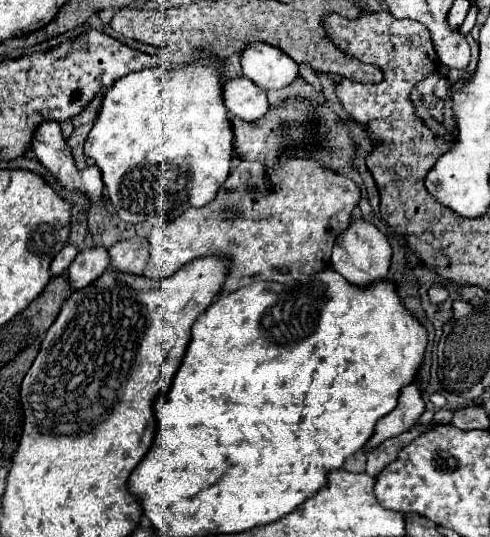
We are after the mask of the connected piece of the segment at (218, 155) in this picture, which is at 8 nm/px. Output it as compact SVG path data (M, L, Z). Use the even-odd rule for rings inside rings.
M197 48L191 62L181 70L147 68L119 78L103 96L99 118L85 142L85 154L95 160L103 174L111 206L121 220L137 224L151 220L173 220L187 208L209 204L225 184L235 154L235 134L223 104L225 60Z

